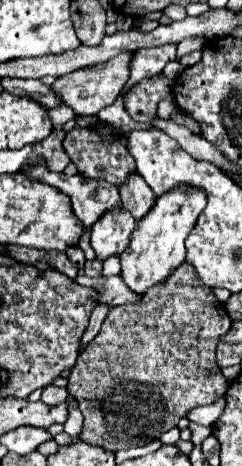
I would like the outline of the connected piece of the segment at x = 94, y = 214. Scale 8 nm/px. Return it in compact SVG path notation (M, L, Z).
M43 162L33 166L27 172L29 178L47 182L49 186L59 188L65 192L71 202L75 216L83 222L85 228L91 228L103 214L115 210L121 206L119 190L113 184L107 184L105 180L87 180L85 176L65 176L65 174L55 174L47 170Z

